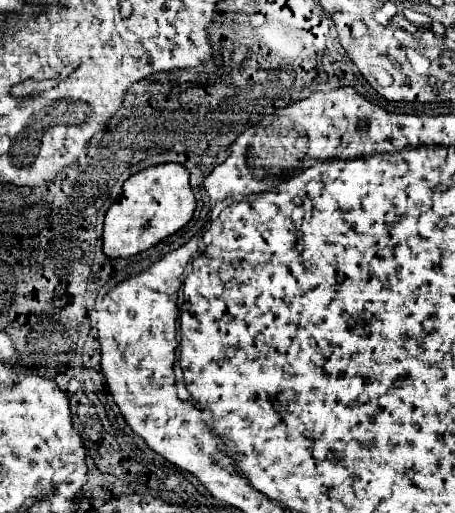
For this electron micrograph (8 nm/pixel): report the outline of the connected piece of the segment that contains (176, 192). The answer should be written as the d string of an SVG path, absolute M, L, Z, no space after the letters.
M179 163L155 165L131 175L123 183L121 197L109 207L103 225L103 253L109 259L137 255L185 227L195 211L195 197L189 187L189 171Z

